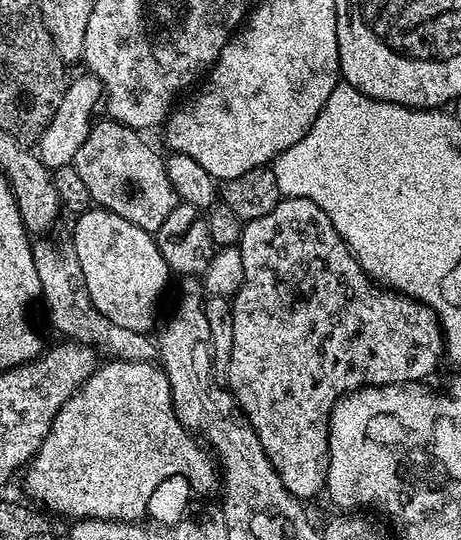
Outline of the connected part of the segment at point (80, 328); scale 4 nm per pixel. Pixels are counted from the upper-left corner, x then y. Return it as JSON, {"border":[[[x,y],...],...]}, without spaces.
{"border":[[[36,238],[31,244],[31,252],[33,265],[37,265],[37,281],[41,281],[39,293],[42,302],[47,302],[47,315],[51,318],[52,325],[63,334],[60,336],[82,343],[100,356],[108,354],[111,359],[154,360],[157,355],[156,340],[150,334],[113,325],[113,321],[109,321],[109,317],[105,317],[105,313],[101,313],[93,305],[89,289],[85,285],[85,273],[81,273],[81,265],[74,250],[67,248],[66,251],[61,244],[47,238]]]}

